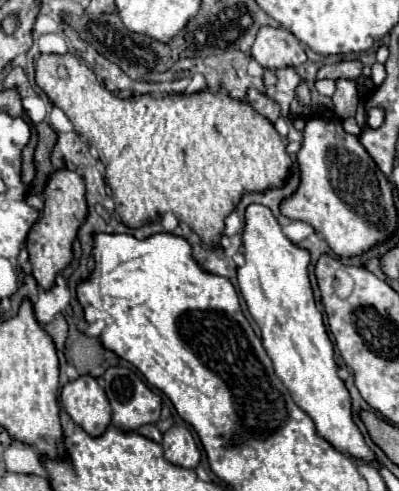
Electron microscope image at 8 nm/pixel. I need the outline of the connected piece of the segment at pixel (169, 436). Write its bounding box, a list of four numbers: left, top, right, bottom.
[162,425,200,469]

